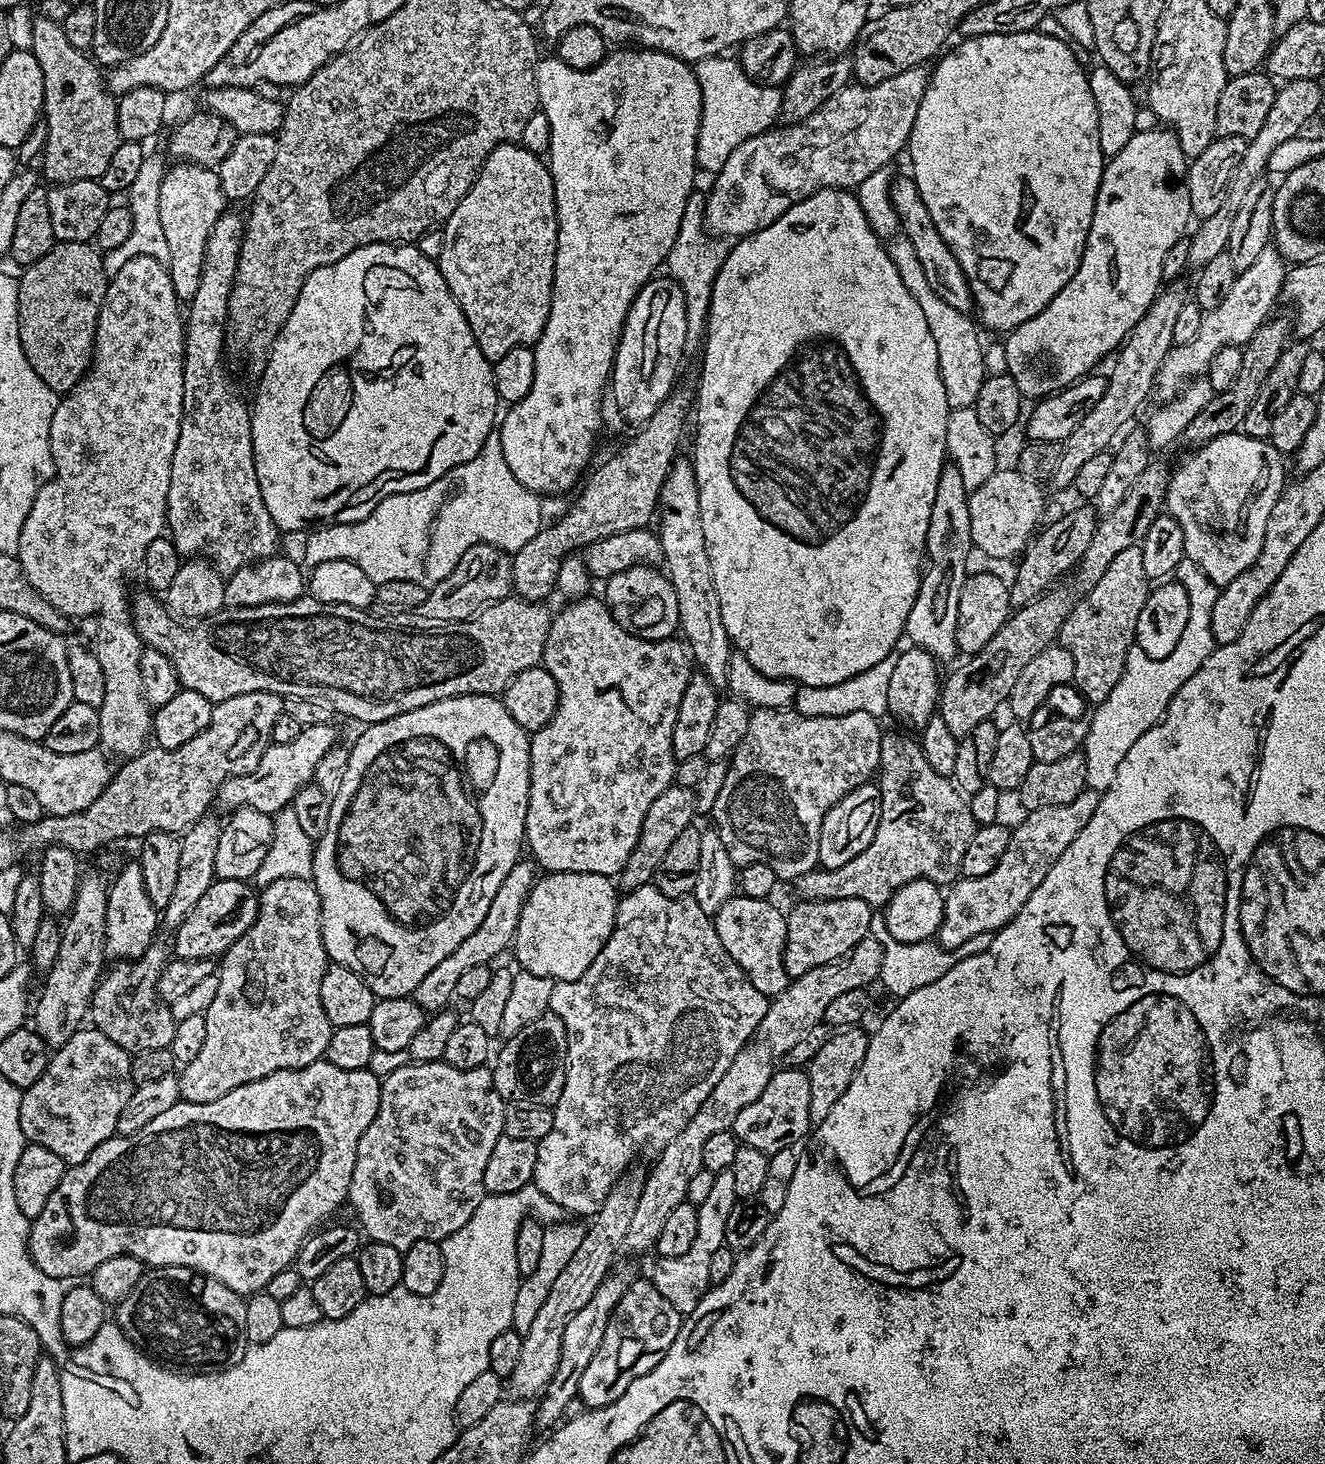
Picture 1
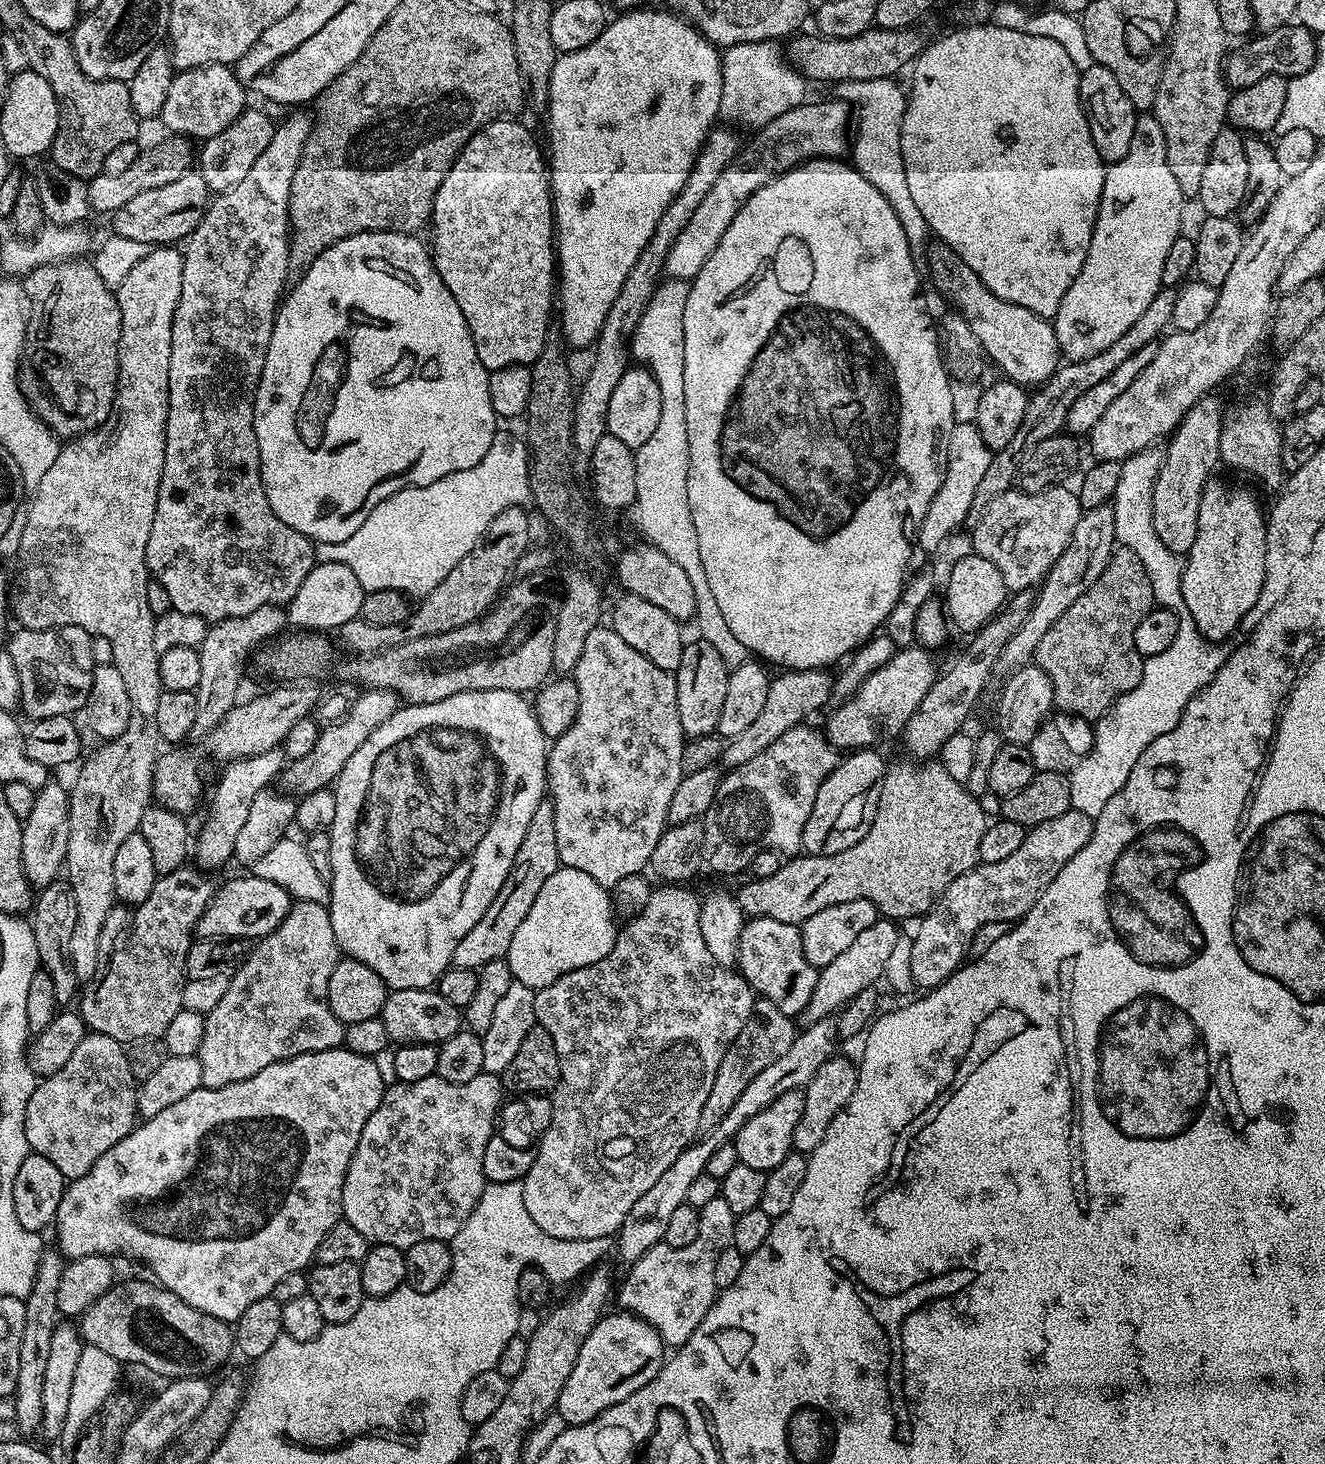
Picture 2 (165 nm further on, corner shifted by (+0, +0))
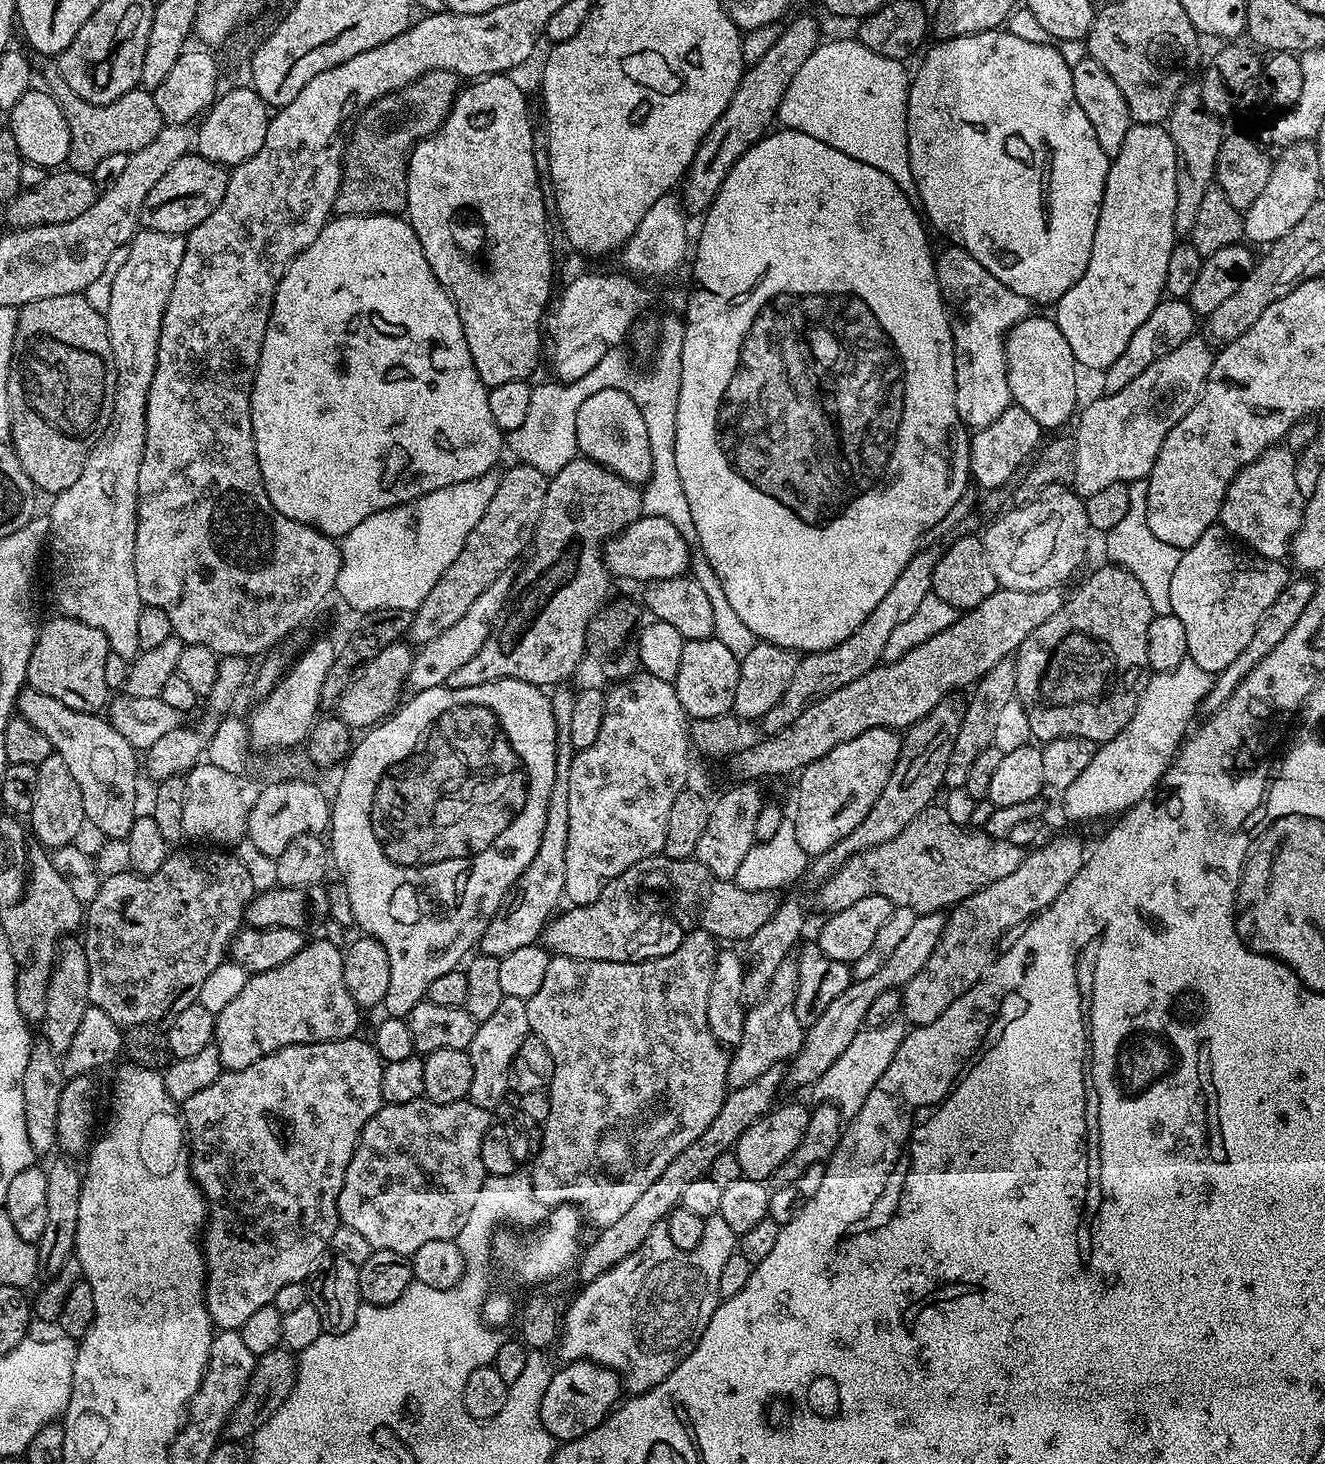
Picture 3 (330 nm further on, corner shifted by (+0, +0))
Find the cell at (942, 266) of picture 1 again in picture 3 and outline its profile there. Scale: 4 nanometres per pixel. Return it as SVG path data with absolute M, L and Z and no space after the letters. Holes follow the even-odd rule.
M1030 314L1015 324L1004 338L1006 374L1012 403L1022 406L1026 414L1034 417L1041 430L1060 428L1077 411L1076 372L1078 365L1066 334L1056 325L1055 319Z

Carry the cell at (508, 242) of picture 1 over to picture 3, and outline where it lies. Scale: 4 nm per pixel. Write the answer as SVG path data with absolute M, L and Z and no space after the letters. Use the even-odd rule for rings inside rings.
M497 74L494 76L485 76L477 79L469 88L461 87L458 95L455 97L454 103L448 109L448 115L444 117L440 128L437 132L420 140L413 146L411 152L408 153L408 189L406 190L406 219L408 225L414 230L414 234L418 234L418 242L422 242L422 250L426 254L426 262L430 262L430 270L434 270L434 274L438 278L438 282L448 292L448 297L454 302L454 306L458 310L458 318L462 322L462 330L466 334L466 346L470 346L470 358L474 358L474 370L478 370L478 378L482 378L482 382L487 388L494 386L502 386L502 382L518 382L519 380L528 380L536 372L536 367L540 364L540 356L542 360L542 321L546 316L546 309L549 307L550 301L554 296L554 288L552 292L552 276L554 277L554 253L552 251L552 243L548 240L548 219L546 218L546 210L544 209L544 195L540 189L538 182L538 170L534 166L534 150L532 149L532 133L534 125L528 117L528 100L524 97L524 92L518 85L512 81L513 77L508 74Z

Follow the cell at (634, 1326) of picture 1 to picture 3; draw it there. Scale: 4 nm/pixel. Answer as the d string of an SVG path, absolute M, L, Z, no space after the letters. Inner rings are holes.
M574 1360L560 1367L553 1371L550 1386L546 1386L546 1394L542 1394L540 1424L546 1426L553 1441L581 1440L590 1430L603 1424L617 1407L622 1381L609 1368L590 1360Z

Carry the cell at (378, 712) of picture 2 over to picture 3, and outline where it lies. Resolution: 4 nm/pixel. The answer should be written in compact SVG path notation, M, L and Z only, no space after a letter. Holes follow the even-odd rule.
M509 566L498 578L494 578L494 582L490 582L482 593L478 594L474 606L470 606L470 610L466 610L466 614L462 614L462 618L458 618L458 622L454 622L454 626L442 630L442 634L438 634L438 638L430 638L430 642L419 645L415 649L412 657L412 669L407 682L407 687L412 688L413 693L445 687L450 674L454 674L454 670L458 670L461 666L466 666L466 662L470 662L470 658L474 658L474 654L478 654L478 650L485 644L486 638L489 637L503 615L507 600L509 603L515 585L514 572L515 569Z

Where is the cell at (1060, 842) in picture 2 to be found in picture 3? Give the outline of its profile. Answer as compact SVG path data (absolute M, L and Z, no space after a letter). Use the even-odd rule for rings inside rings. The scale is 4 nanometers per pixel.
M1074 836L1046 840L1033 847L1012 874L998 878L998 882L990 882L990 886L970 894L970 898L947 913L940 941L934 946L930 958L926 958L926 966L922 966L922 970L918 970L918 974L914 974L902 989L902 1016L909 1025L934 1022L950 1002L966 994L966 990L970 990L970 986L978 983L988 971L997 955L1002 934L1018 923L1028 923L1037 912L1051 906L1054 898L1066 890L1066 882L1082 870L1086 859L1086 847L1082 841Z

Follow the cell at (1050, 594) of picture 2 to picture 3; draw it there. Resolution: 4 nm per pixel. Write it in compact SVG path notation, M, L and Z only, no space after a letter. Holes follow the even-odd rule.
M1011 659L998 662L981 680L976 681L971 692L972 697L969 698L968 705L963 705L962 708L958 738L954 738L954 750L950 750L950 762L946 766L944 775L944 784L947 787L957 788L957 790L963 789L966 774L970 774L970 765L978 759L978 754L982 754L982 750L992 747L998 714L1006 706L1006 702L1010 702L1015 697L1015 663Z

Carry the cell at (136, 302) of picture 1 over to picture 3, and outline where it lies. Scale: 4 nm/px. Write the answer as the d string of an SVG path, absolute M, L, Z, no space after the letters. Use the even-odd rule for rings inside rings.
M147 230L137 231L134 239L127 245L128 253L122 270L114 277L114 286L110 286L110 306L104 313L104 320L108 323L110 334L110 350L114 358L114 370L116 371L116 389L114 390L114 406L112 407L112 421L108 423L108 429L100 435L100 439L92 445L88 453L88 461L82 466L82 474L78 474L78 482L66 490L55 493L52 509L46 513L46 519L50 525L50 531L46 541L46 564L52 571L52 600L56 603L56 612L62 616L69 616L78 622L86 622L86 626L94 626L106 634L109 649L119 657L131 662L140 655L138 646L138 614L142 607L138 594L138 578L134 570L134 542L136 541L136 503L138 502L138 466L142 466L142 450L146 446L146 402L150 398L150 382L154 382L154 366L158 362L158 338L162 334L162 314L166 310L166 302L170 302L170 290L174 286L174 278L178 274L178 266L182 266L182 254L184 253L184 236L174 234L162 234Z

